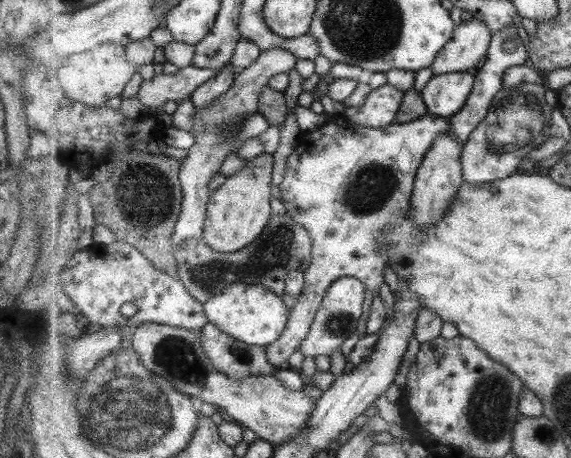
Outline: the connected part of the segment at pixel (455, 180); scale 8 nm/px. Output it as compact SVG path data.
M449 129L448 132L444 132L436 138L434 146L425 156L411 199L412 208L414 208L412 209L412 220L416 220L419 228L422 226L430 228L438 220L442 220L448 212L448 206L452 204L456 194L463 188L465 184L462 164L464 147L465 144L456 140L456 136L452 136Z

